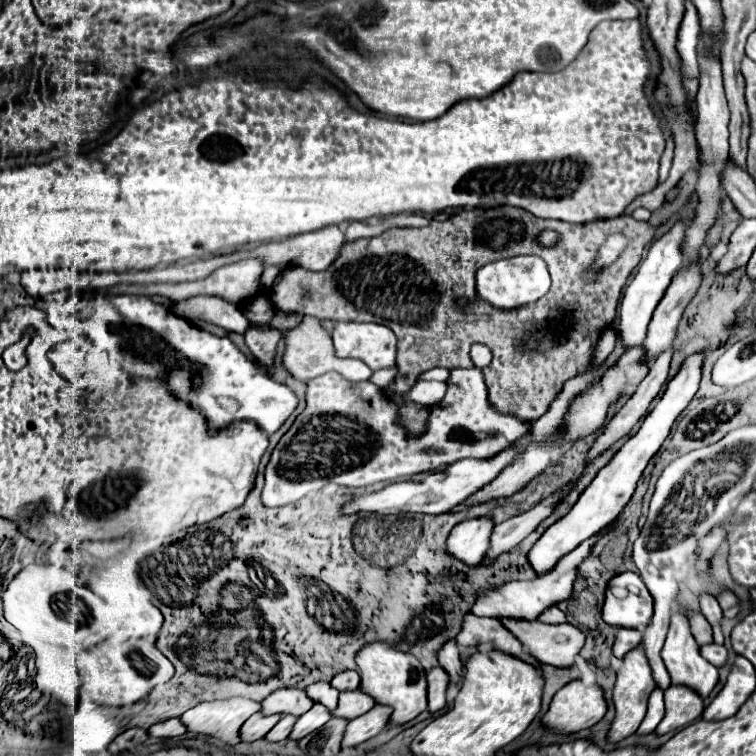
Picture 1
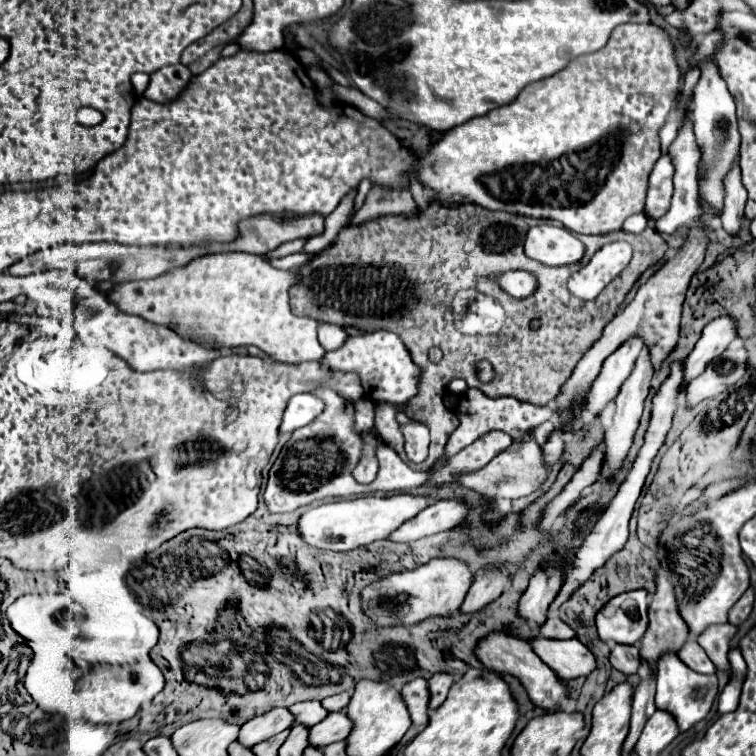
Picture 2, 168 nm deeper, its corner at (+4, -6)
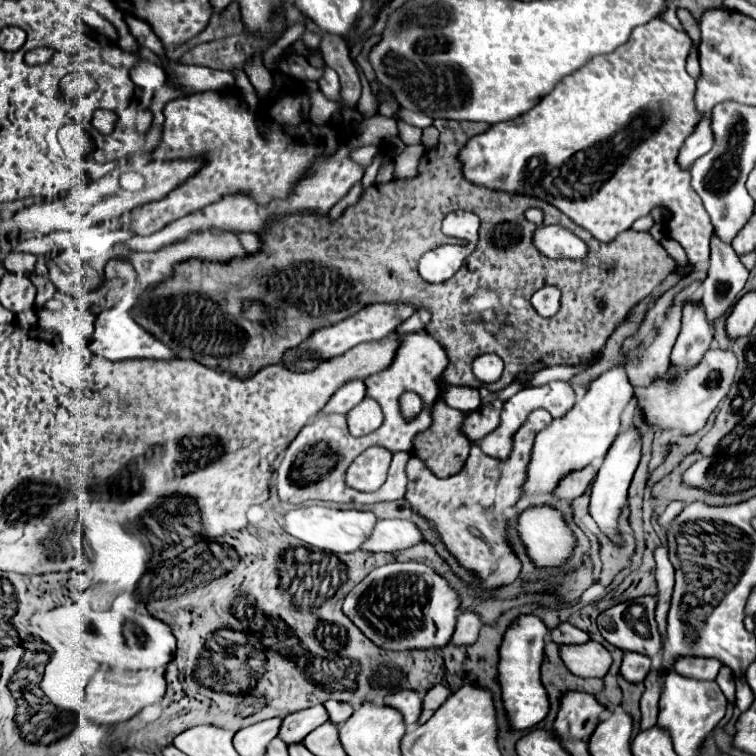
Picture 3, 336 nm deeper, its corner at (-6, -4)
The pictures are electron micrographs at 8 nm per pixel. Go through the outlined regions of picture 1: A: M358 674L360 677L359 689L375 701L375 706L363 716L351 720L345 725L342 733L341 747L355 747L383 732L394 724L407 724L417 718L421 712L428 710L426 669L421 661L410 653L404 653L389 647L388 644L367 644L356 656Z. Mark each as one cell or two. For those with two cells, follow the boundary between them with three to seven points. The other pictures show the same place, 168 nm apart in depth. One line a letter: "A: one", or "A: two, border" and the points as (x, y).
A: two, border (376, 705), (387, 705), (391, 709), (388, 717), (389, 724)

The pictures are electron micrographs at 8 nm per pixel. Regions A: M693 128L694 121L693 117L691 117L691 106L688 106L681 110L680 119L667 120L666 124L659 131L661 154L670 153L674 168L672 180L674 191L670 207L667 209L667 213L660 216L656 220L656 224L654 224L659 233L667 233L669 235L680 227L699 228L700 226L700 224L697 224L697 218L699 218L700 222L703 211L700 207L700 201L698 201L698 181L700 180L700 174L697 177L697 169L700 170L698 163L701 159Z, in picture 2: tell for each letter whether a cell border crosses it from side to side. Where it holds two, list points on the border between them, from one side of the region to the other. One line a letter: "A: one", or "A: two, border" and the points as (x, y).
A: two, border (681, 118), (677, 133), (668, 145), (667, 151)

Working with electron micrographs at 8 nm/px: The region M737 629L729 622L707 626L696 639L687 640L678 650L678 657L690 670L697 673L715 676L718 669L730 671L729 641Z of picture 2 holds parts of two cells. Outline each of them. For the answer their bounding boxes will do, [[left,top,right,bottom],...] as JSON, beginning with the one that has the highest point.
[[696,623,737,671],[678,638,718,676]]

